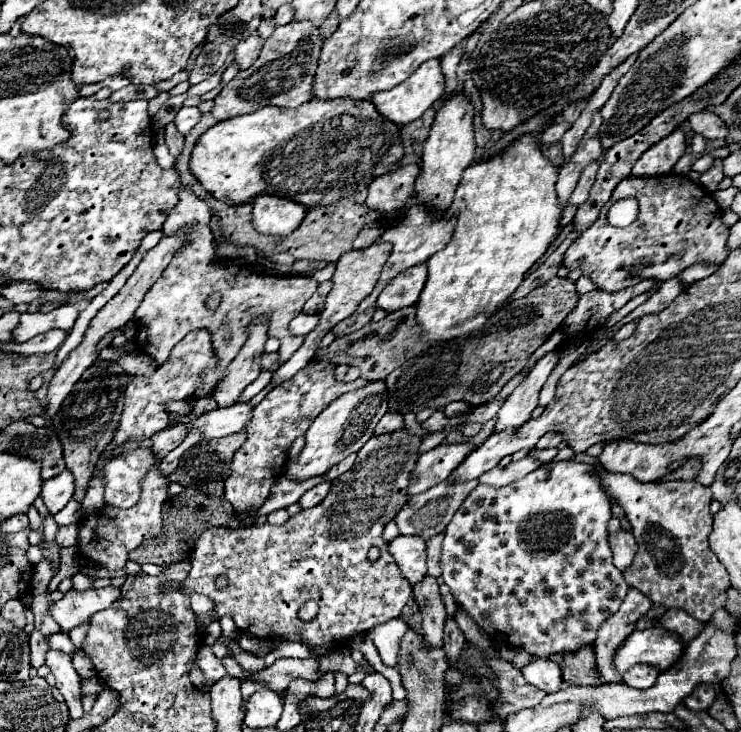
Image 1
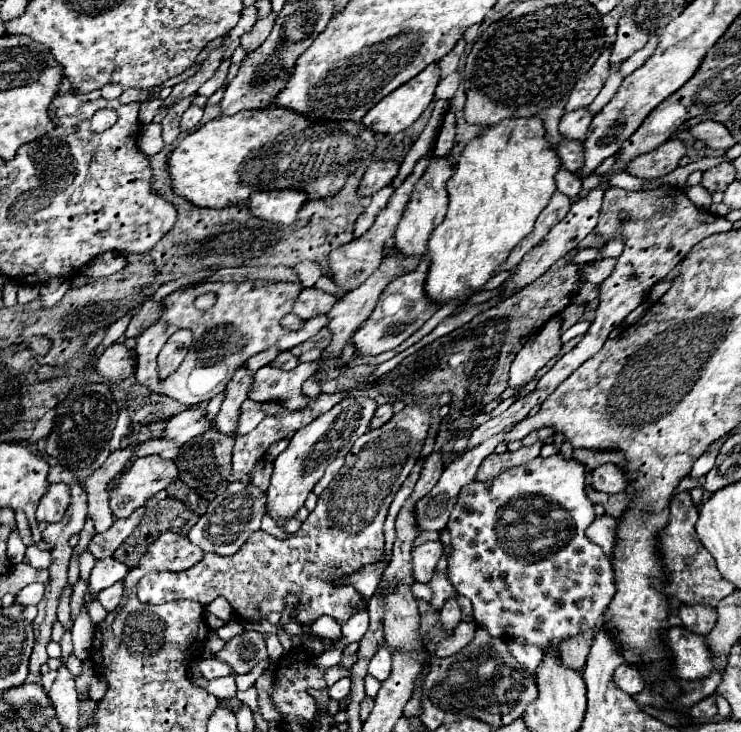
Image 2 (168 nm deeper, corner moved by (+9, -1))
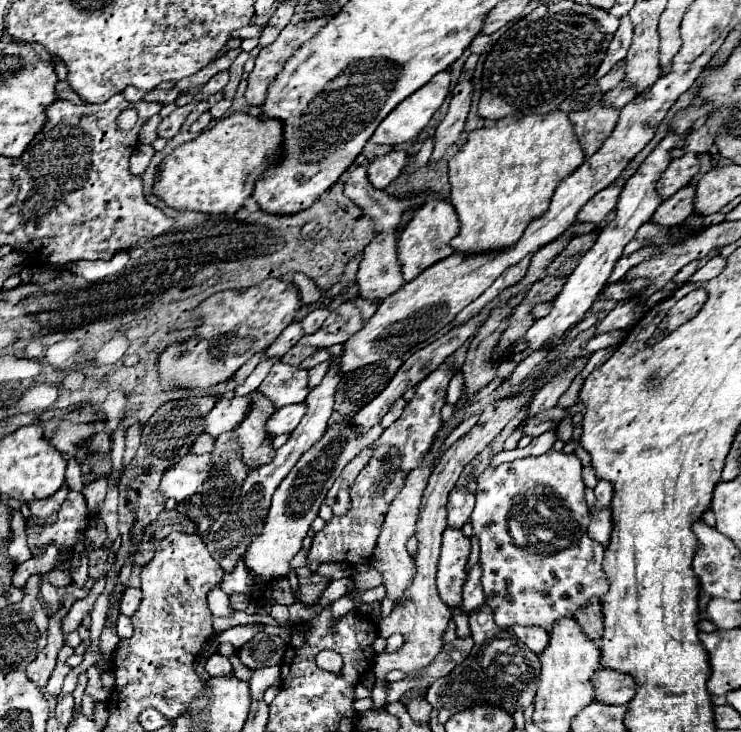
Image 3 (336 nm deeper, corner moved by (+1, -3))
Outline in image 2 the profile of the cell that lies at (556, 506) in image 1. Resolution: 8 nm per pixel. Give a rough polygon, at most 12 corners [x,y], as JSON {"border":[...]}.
{"border":[[560,454],[466,484],[450,580],[492,636],[602,624],[610,558]]}

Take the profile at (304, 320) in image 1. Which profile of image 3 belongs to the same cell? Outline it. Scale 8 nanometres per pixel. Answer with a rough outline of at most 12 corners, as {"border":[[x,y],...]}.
{"border":[[300,322],[288,324],[266,356],[284,356],[304,330]]}

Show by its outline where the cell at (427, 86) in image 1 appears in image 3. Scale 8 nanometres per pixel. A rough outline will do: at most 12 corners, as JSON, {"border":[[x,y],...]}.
{"border":[[438,72],[372,134],[374,144],[412,140],[450,92]]}

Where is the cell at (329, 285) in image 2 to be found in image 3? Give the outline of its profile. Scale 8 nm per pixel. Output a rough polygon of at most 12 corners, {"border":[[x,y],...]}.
{"border":[[352,298],[364,317],[364,324],[370,320],[378,308],[377,305]]}

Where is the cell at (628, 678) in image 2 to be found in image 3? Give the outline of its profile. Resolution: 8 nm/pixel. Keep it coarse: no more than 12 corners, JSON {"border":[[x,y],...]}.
{"border":[[616,670],[596,676],[596,700],[628,704],[634,680]]}

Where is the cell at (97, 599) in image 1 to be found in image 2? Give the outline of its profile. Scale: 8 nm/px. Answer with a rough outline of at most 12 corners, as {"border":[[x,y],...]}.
{"border":[[124,584],[114,586],[98,594],[106,612],[116,610],[124,596]]}

